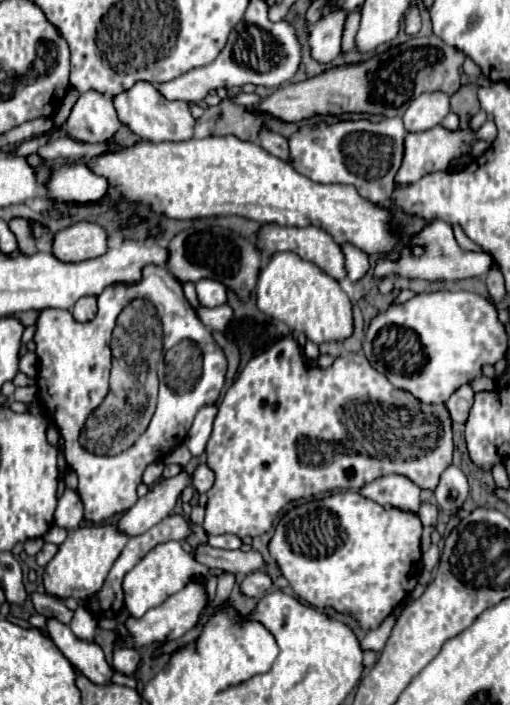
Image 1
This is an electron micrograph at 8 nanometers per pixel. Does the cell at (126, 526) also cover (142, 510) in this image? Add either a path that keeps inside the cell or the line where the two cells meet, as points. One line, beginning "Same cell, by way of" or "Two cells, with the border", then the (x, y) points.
Same cell, by way of (134, 518)

